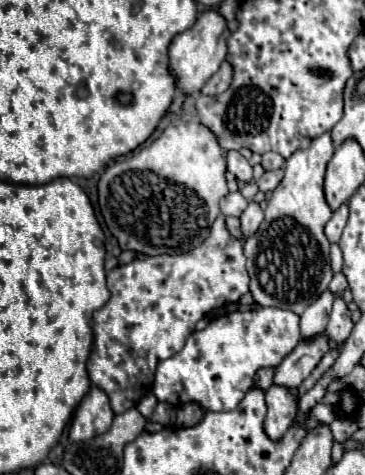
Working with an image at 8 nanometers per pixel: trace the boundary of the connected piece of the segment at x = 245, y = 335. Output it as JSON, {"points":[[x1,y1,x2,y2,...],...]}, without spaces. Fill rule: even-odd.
{"points":[[261,307,257,311,233,311,221,317,215,317,203,331,193,331,185,347,175,353,173,357,159,363,155,381,153,381,153,393,159,401,171,403,171,405,183,405,189,401,201,403,201,407,207,411,231,411,239,405,239,401,245,397,245,393,253,387,253,377,257,369,261,367,279,367,281,361,297,347,301,335,299,335,299,317,289,309,279,307]]}

